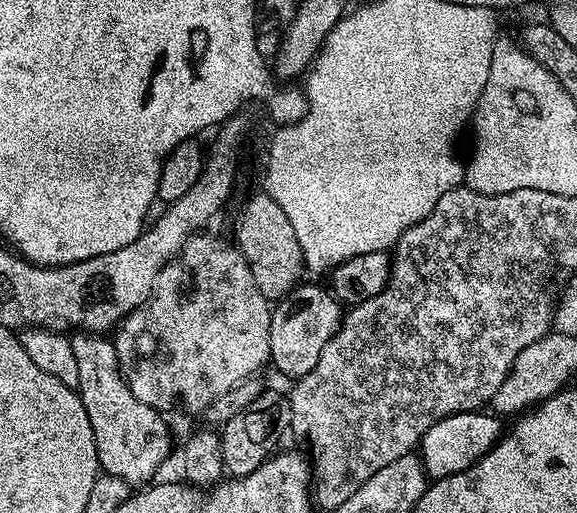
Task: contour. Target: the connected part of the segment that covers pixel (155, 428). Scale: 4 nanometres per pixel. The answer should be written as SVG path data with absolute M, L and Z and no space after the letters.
M78 331L70 337L70 342L80 375L76 392L88 411L92 435L96 435L96 455L101 472L116 475L132 487L153 482L154 472L170 457L170 429L162 418L165 416L132 395L109 336Z

